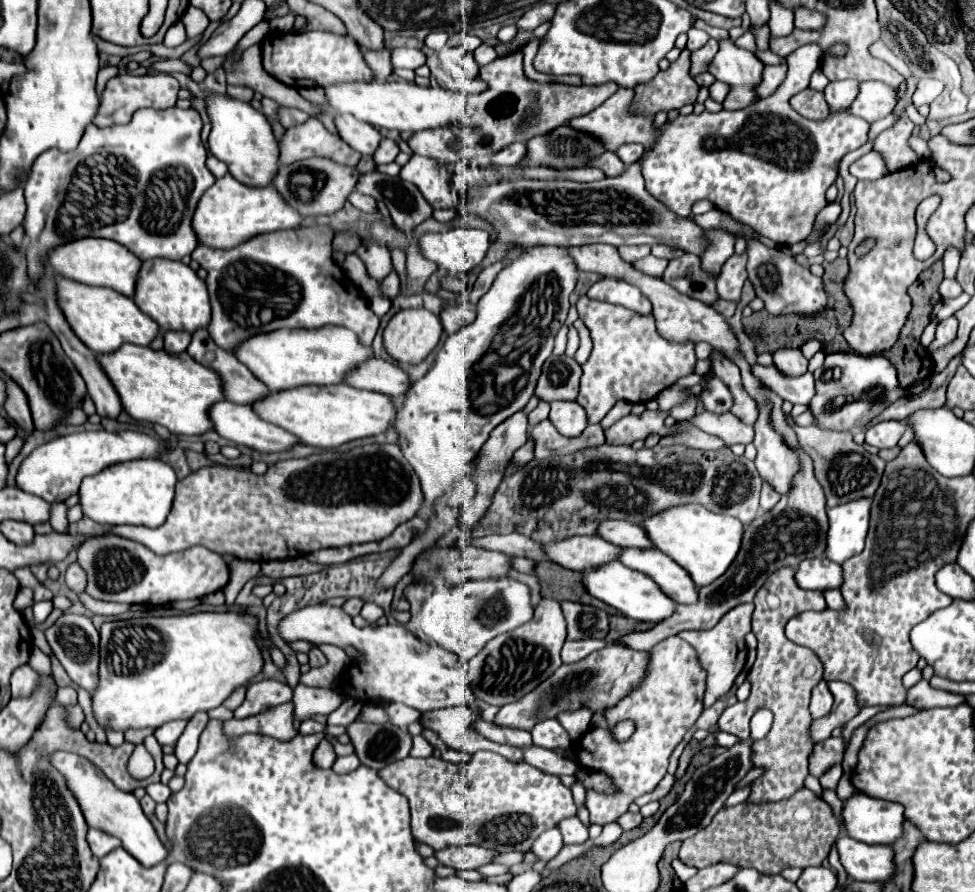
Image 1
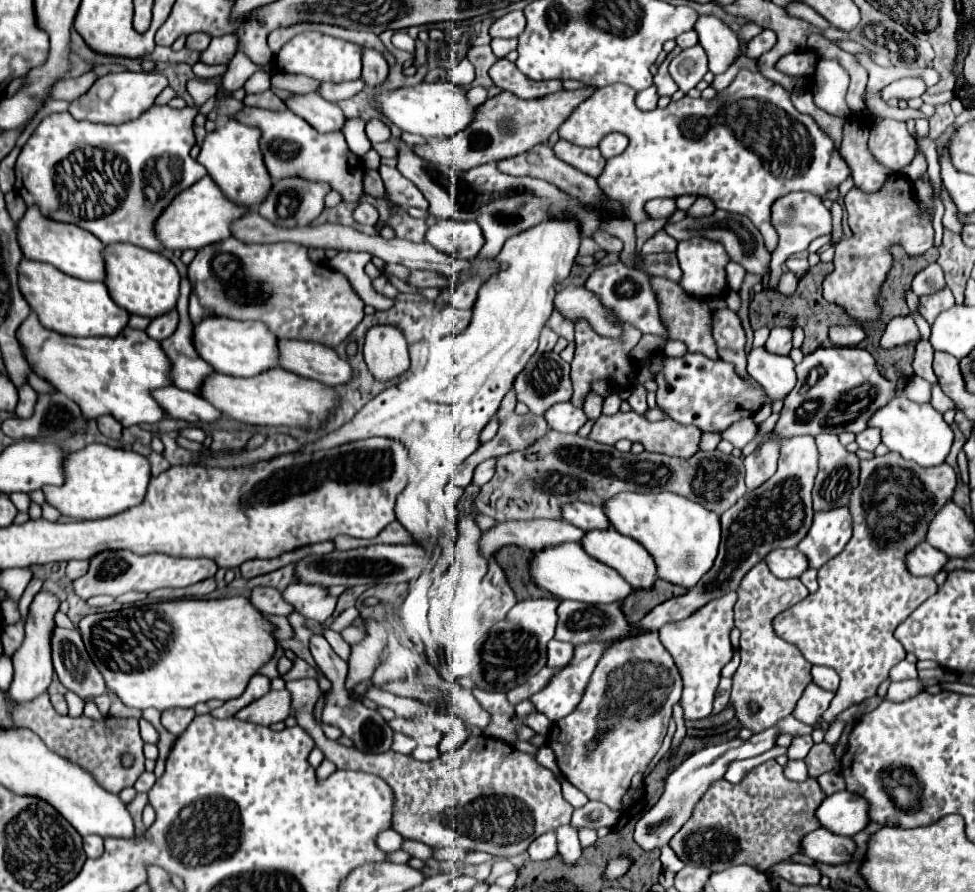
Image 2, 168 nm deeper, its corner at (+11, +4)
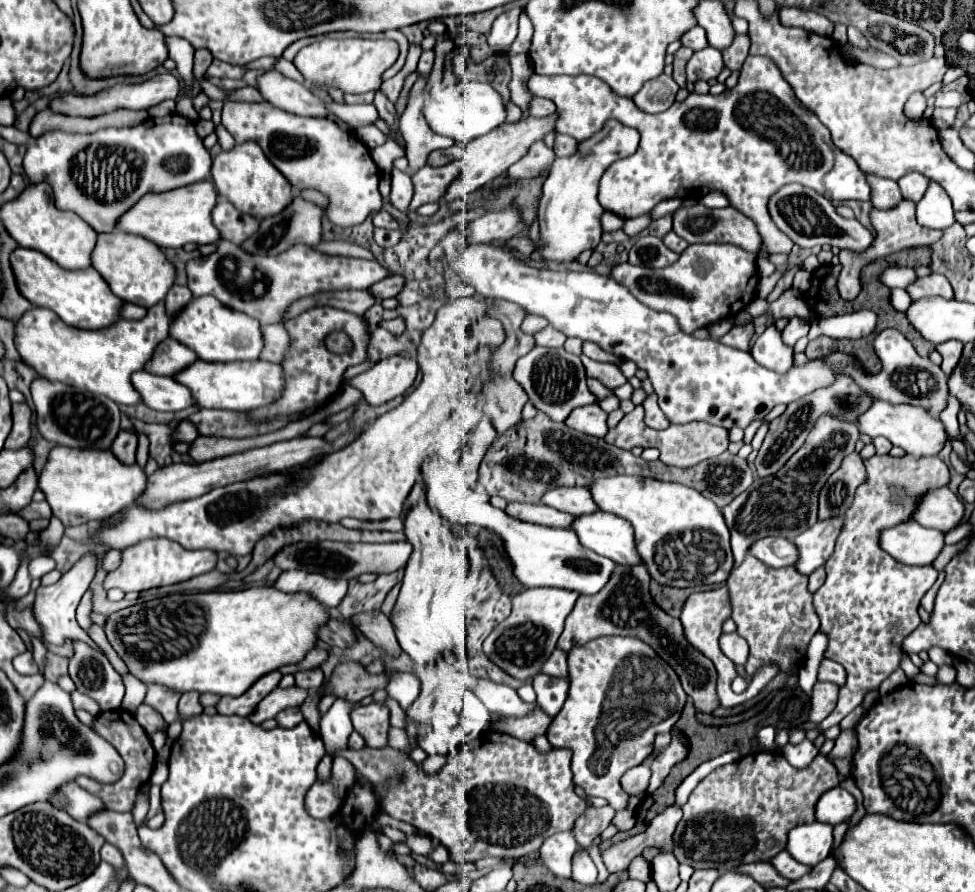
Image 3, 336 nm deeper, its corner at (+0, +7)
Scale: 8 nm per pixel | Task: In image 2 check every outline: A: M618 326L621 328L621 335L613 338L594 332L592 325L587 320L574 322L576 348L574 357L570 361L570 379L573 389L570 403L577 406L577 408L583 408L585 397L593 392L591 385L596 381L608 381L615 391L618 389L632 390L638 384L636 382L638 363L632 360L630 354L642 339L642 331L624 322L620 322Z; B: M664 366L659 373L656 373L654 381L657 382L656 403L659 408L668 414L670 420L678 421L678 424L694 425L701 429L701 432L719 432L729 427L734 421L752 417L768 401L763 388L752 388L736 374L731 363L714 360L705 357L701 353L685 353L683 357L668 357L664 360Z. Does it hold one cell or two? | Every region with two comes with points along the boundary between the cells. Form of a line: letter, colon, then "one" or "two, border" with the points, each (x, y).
A: one
B: one

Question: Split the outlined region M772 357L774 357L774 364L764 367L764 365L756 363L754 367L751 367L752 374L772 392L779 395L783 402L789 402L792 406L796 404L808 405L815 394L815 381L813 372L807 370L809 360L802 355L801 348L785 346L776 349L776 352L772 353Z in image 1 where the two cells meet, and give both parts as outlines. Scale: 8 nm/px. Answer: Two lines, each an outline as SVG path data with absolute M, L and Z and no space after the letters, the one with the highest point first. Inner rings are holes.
M785 346L776 349L772 357L778 370L788 376L799 376L807 371L809 360L802 355L801 348Z
M756 363L751 367L752 374L759 379L772 392L779 395L783 402L796 405L808 405L815 394L815 381L813 372L806 371L799 376L788 376L780 372L776 365L759 365Z

